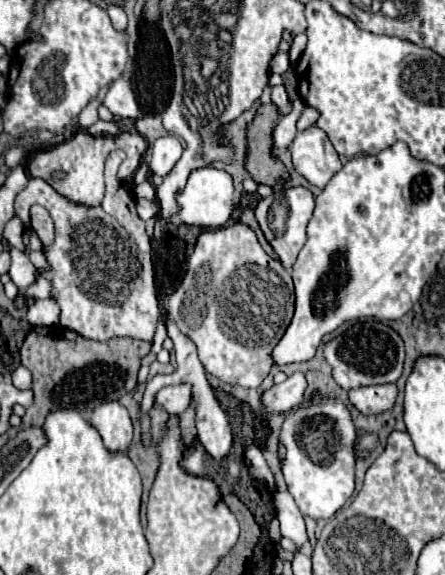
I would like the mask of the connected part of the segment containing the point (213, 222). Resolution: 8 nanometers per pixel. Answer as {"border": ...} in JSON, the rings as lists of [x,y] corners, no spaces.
{"border":[[[203,167],[201,171],[193,171],[189,175],[185,191],[177,195],[177,203],[181,203],[181,211],[177,215],[181,223],[197,227],[223,227],[233,213],[233,179],[227,171],[215,167]]]}

